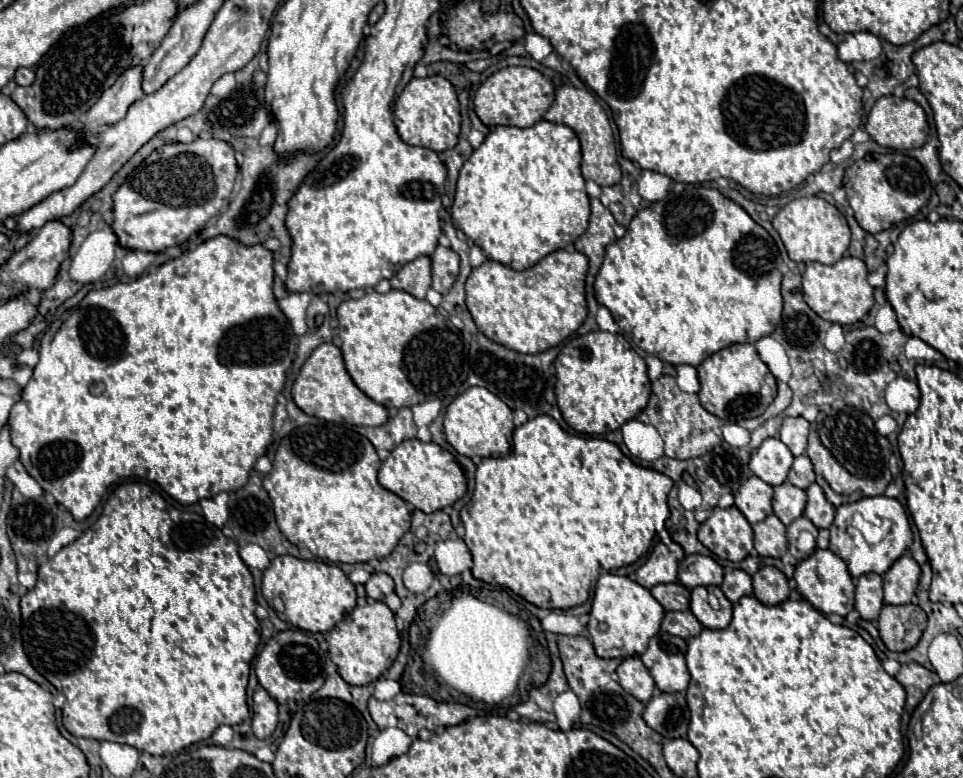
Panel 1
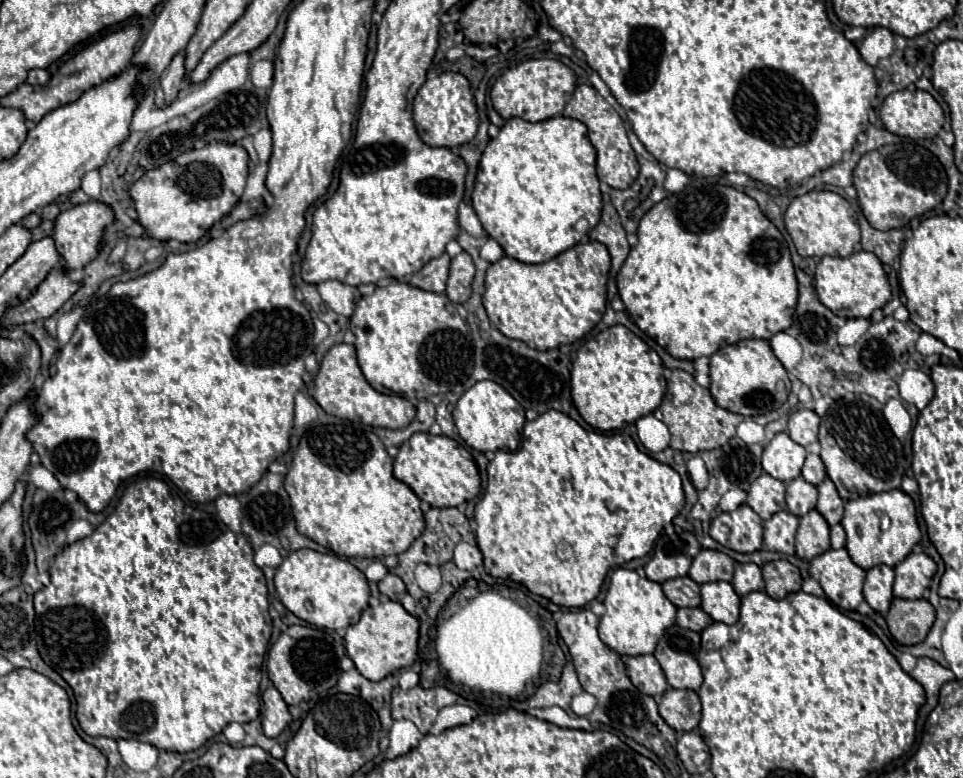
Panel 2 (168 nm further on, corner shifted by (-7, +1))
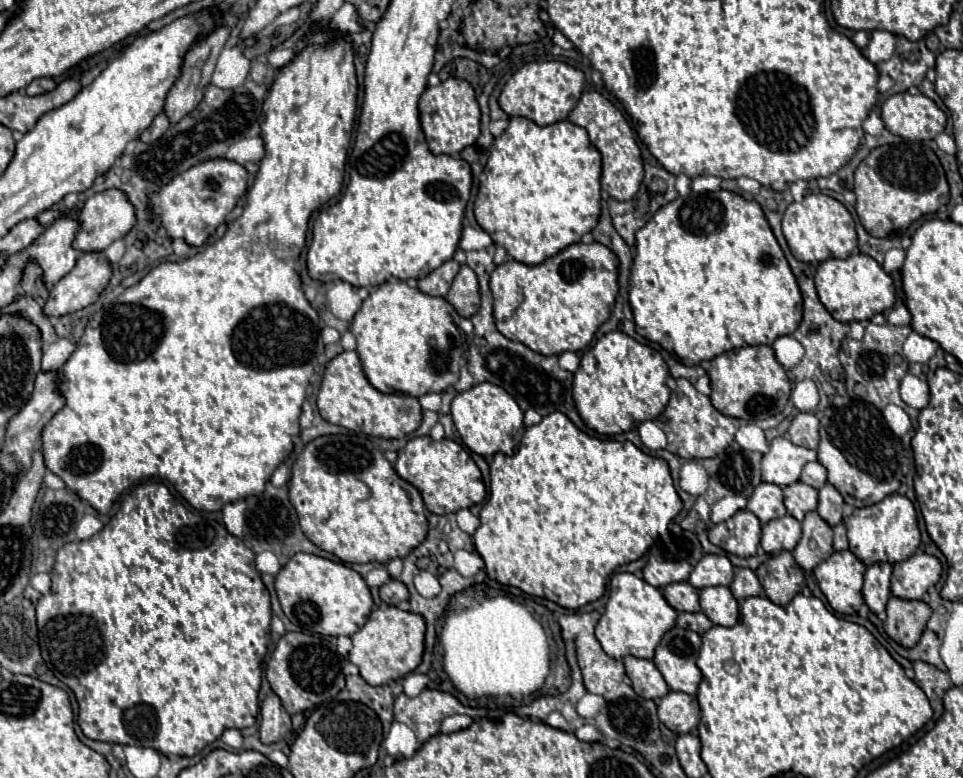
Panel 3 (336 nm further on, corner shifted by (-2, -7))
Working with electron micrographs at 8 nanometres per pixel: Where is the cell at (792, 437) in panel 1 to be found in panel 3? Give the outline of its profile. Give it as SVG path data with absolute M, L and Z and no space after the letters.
M799 412L787 432L787 438L805 448L817 448L819 444L819 418L813 412Z

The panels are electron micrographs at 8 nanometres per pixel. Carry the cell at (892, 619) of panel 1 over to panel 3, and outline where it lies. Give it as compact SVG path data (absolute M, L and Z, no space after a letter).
M891 596L887 602L887 620L883 622L885 632L905 648L913 648L921 632L931 618L931 608L921 600L903 600Z

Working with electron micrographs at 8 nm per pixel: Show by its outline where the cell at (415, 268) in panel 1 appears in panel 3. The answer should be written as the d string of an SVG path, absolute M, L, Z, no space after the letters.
M449 260L445 264L441 264L429 276L425 276L425 278L419 280L419 290L425 292L425 294L429 294L429 296L443 296L445 298L447 292L449 292L449 288L451 288L453 278L459 272L459 266L461 264L455 262L455 260Z

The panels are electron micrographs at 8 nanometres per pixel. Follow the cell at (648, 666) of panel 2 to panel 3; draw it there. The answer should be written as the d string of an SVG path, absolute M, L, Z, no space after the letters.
M627 656L627 658L623 658L623 664L625 664L625 670L627 670L627 676L631 678L633 690L641 698L655 700L655 698L661 698L669 692L669 686L663 680L657 666L653 664L653 660Z

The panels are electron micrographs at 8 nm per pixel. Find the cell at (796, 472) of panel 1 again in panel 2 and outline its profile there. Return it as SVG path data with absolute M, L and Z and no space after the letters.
M816 454L806 456L806 462L802 466L802 478L814 486L818 486L826 478L826 470L824 470L820 456L816 456Z

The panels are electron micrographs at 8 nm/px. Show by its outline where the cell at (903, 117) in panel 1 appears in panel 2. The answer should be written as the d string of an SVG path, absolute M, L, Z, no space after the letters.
M900 90L884 100L880 120L888 132L920 140L938 136L944 124L944 112L924 90Z

